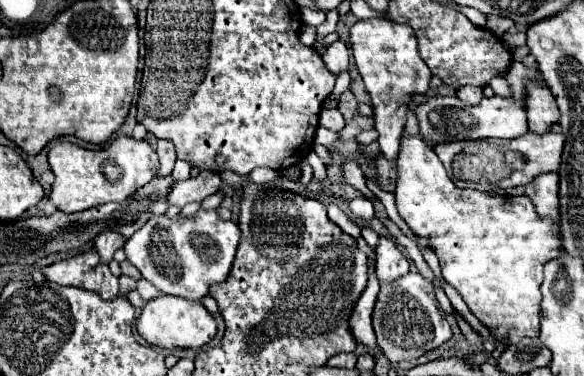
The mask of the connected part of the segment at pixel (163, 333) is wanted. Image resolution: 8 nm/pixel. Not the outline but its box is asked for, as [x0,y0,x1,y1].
[137,295,217,351]

